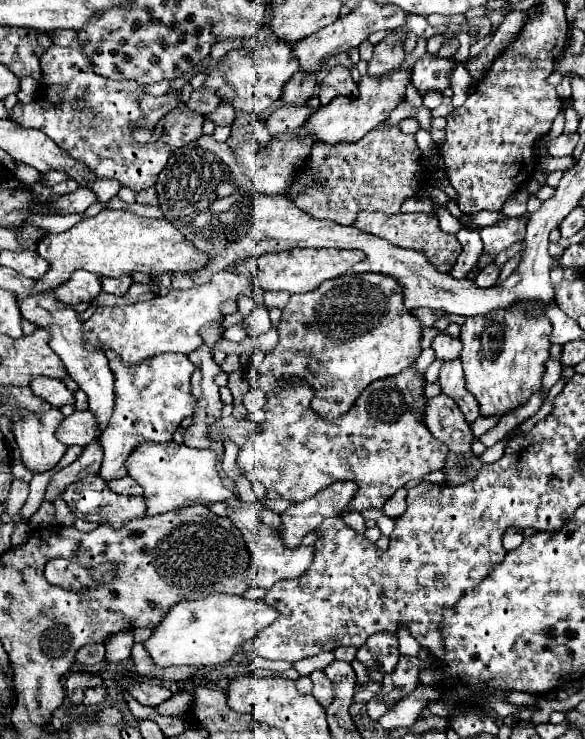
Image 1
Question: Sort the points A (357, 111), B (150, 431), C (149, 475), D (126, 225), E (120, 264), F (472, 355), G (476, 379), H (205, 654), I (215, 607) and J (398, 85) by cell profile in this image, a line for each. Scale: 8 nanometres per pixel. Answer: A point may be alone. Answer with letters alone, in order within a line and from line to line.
A J
B
C
D E
F G
H I

